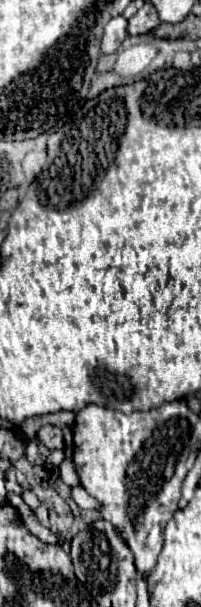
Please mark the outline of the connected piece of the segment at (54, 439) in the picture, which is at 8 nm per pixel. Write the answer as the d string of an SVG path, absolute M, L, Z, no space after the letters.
M44 425L44 427L38 431L38 439L40 439L40 443L44 443L50 451L64 447L62 431L60 431L58 427L54 427L54 425Z

